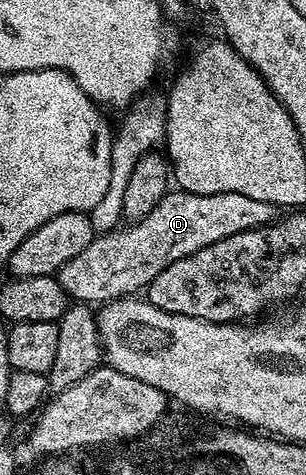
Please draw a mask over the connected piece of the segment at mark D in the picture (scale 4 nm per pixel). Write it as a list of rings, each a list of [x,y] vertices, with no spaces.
[[[176,189],[167,193],[153,212],[143,218],[120,225],[107,234],[96,234],[89,248],[66,262],[57,277],[68,299],[79,304],[102,304],[135,296],[146,291],[147,285],[161,276],[169,264],[193,252],[201,252],[201,248],[209,248],[209,244],[217,244],[217,240],[225,240],[225,236],[267,226],[276,218],[277,207],[273,204],[241,196],[241,192],[189,194]]]

